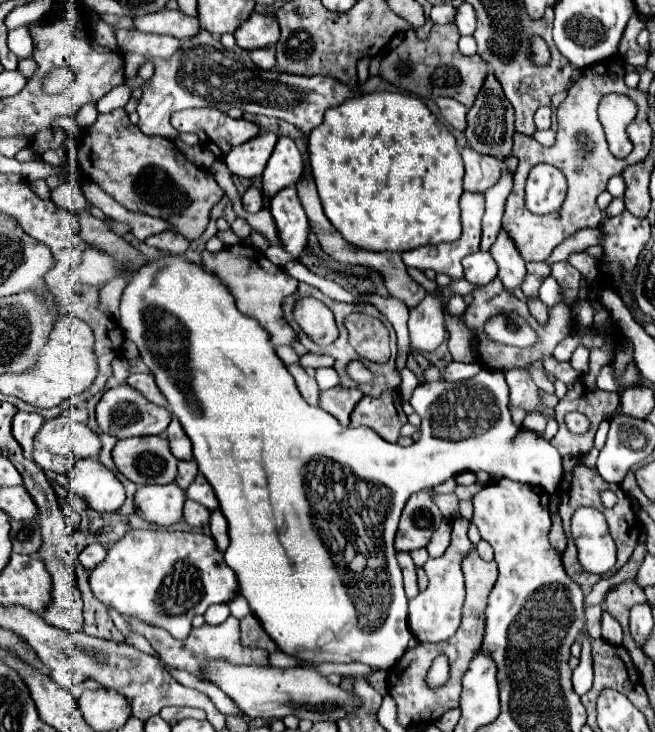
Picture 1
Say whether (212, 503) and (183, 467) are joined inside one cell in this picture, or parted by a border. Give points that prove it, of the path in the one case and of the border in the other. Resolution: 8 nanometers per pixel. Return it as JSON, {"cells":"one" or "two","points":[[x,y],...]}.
{"cells":"two","points":[[185,491],[190,487],[190,484],[192,484],[194,478],[196,478],[196,476],[199,473]]}

